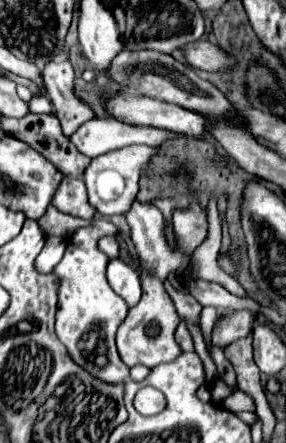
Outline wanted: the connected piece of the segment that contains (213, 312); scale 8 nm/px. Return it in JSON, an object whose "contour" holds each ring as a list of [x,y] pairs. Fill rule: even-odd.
{"contour":[[[204,307],[201,312],[200,326],[203,332],[204,339],[209,351],[211,345],[211,333],[214,322],[217,318],[217,309],[213,307]]]}

